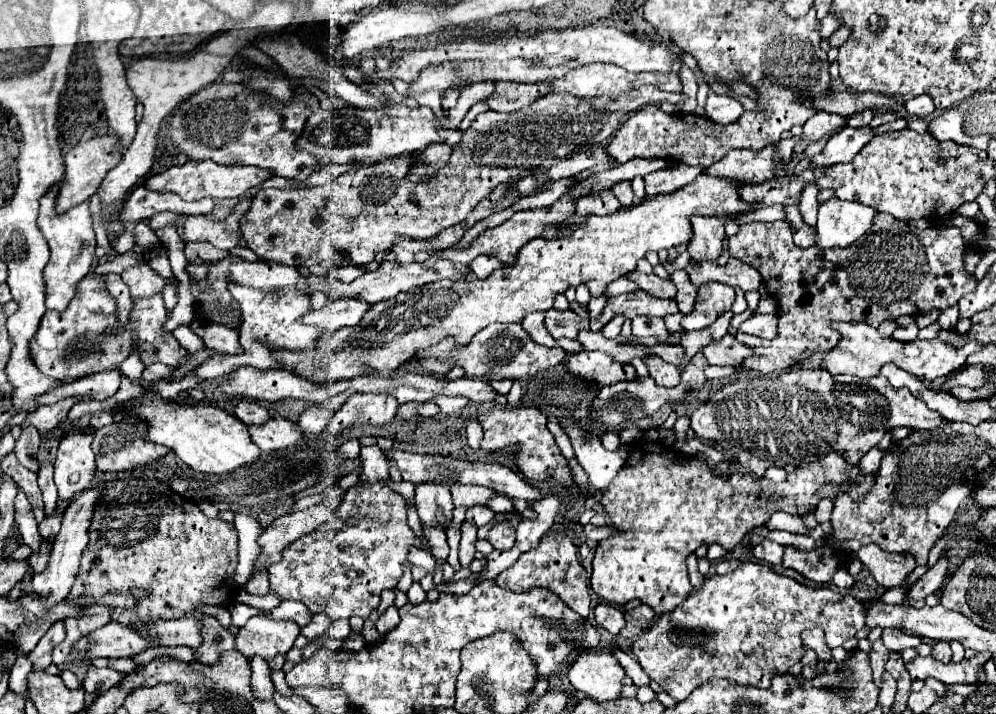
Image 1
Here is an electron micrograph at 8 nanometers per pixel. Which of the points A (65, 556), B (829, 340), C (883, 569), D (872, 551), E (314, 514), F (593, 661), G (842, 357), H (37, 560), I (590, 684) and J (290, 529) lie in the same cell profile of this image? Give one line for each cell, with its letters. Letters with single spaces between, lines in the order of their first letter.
A
B
C D
E J
F I
G
H

